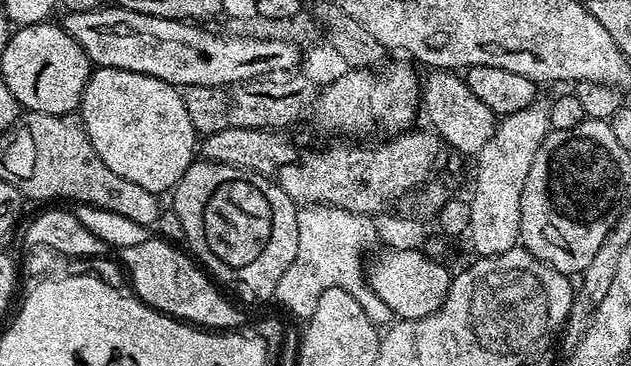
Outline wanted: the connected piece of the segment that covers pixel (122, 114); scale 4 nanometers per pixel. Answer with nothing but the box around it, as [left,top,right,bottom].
[78,68,197,195]

